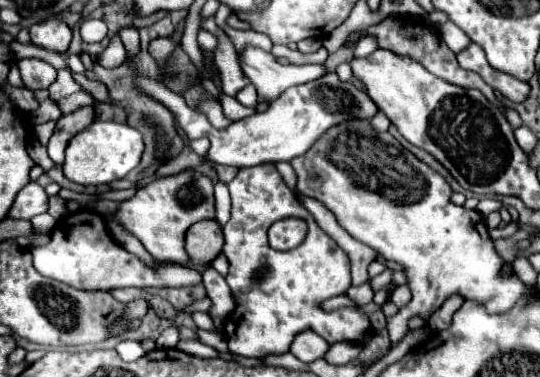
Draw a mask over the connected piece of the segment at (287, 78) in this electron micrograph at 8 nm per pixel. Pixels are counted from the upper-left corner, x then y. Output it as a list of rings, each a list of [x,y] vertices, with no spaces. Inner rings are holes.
[[[249,46],[241,56],[241,68],[251,78],[251,84],[257,88],[257,102],[273,102],[281,92],[291,86],[313,82],[327,74],[325,64],[279,64],[271,52]]]

